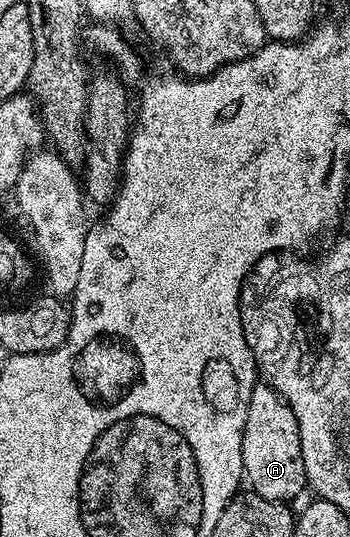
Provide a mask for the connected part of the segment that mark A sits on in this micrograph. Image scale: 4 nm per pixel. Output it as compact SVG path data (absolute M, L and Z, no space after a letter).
M256 384L254 408L248 408L242 441L242 468L249 489L264 500L293 503L308 483L304 472L304 452L300 448L300 428L285 398L270 384Z

